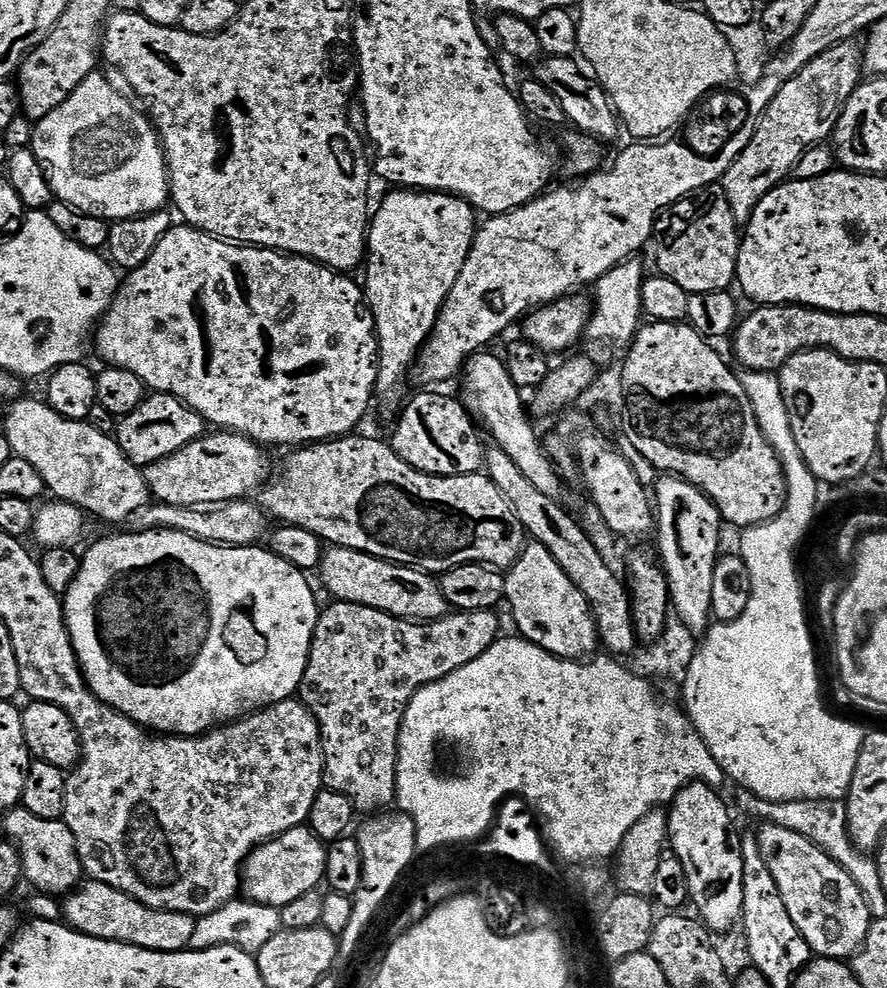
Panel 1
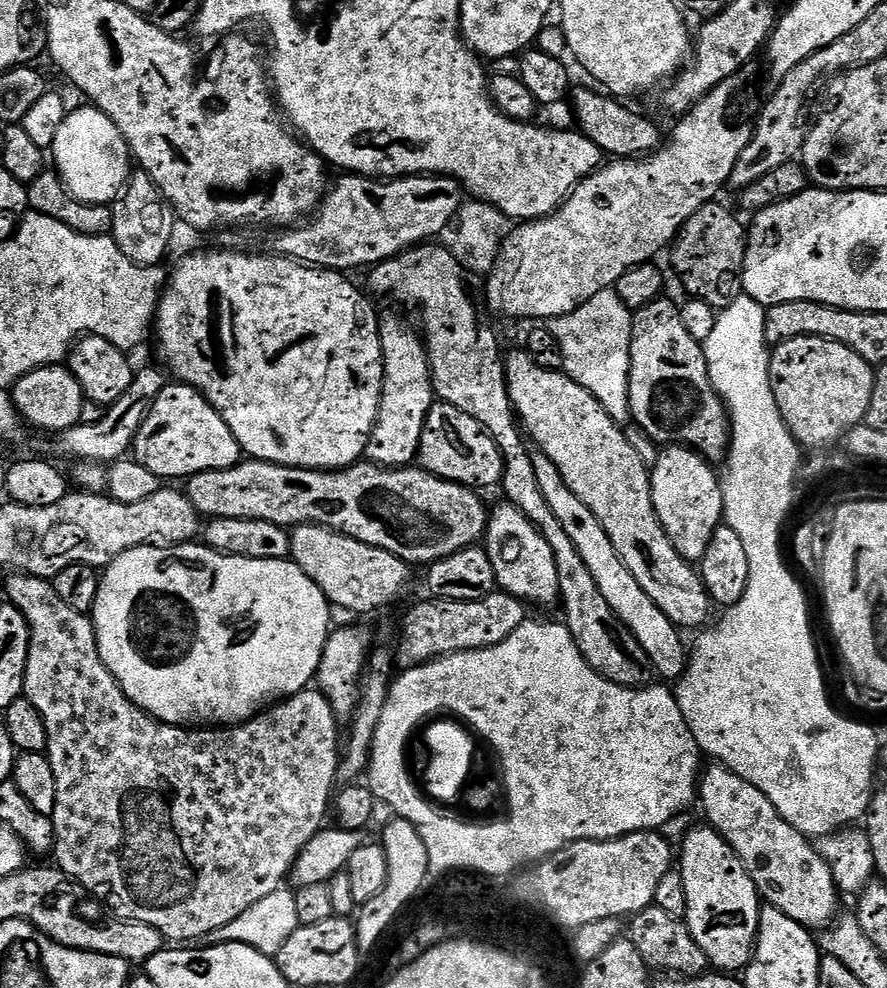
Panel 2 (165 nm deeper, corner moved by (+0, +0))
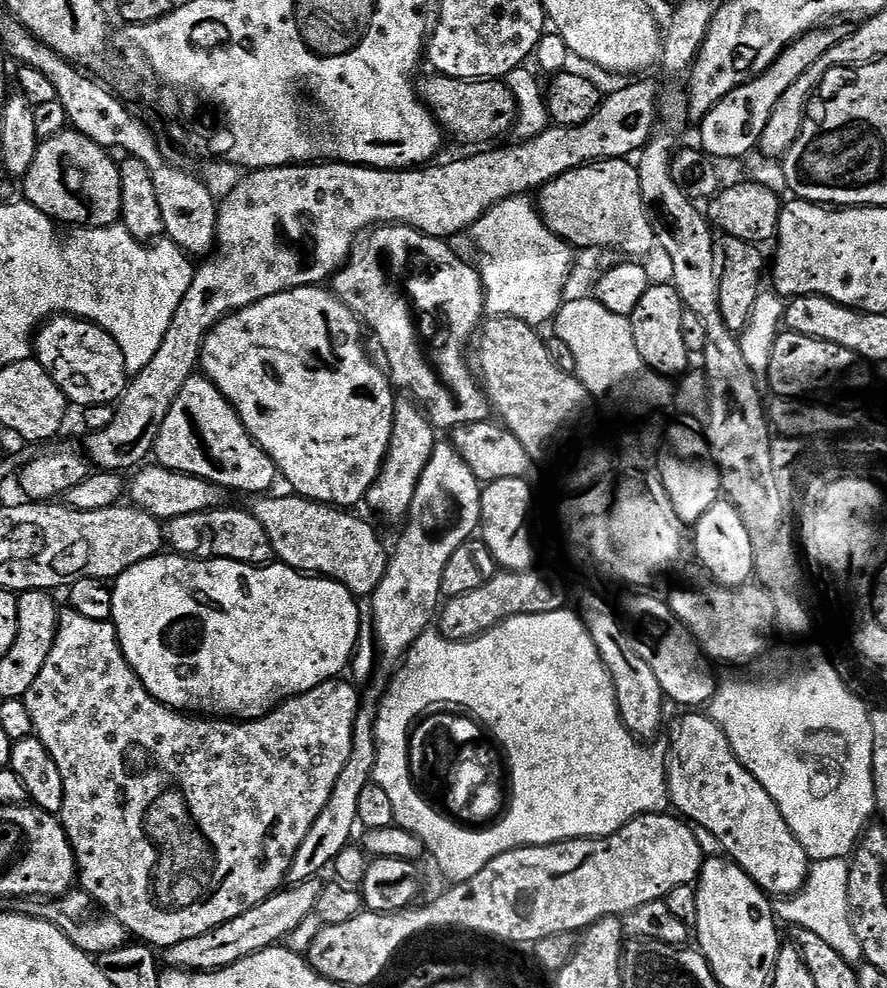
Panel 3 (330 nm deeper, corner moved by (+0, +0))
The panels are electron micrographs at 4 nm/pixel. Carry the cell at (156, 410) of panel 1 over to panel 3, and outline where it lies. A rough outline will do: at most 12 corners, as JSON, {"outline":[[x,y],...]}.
{"outline":[[203,374],[154,433],[159,467],[268,494],[276,463]]}

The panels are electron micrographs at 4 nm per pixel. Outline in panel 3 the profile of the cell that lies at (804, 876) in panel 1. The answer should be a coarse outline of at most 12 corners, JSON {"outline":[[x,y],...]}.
{"outline":[[704,714],[666,744],[668,798],[769,897],[810,861]]}

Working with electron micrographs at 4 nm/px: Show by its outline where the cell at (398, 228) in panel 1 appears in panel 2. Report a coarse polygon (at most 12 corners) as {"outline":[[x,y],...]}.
{"outline":[[381,323],[384,381],[364,456],[411,465],[434,403],[421,333]]}

